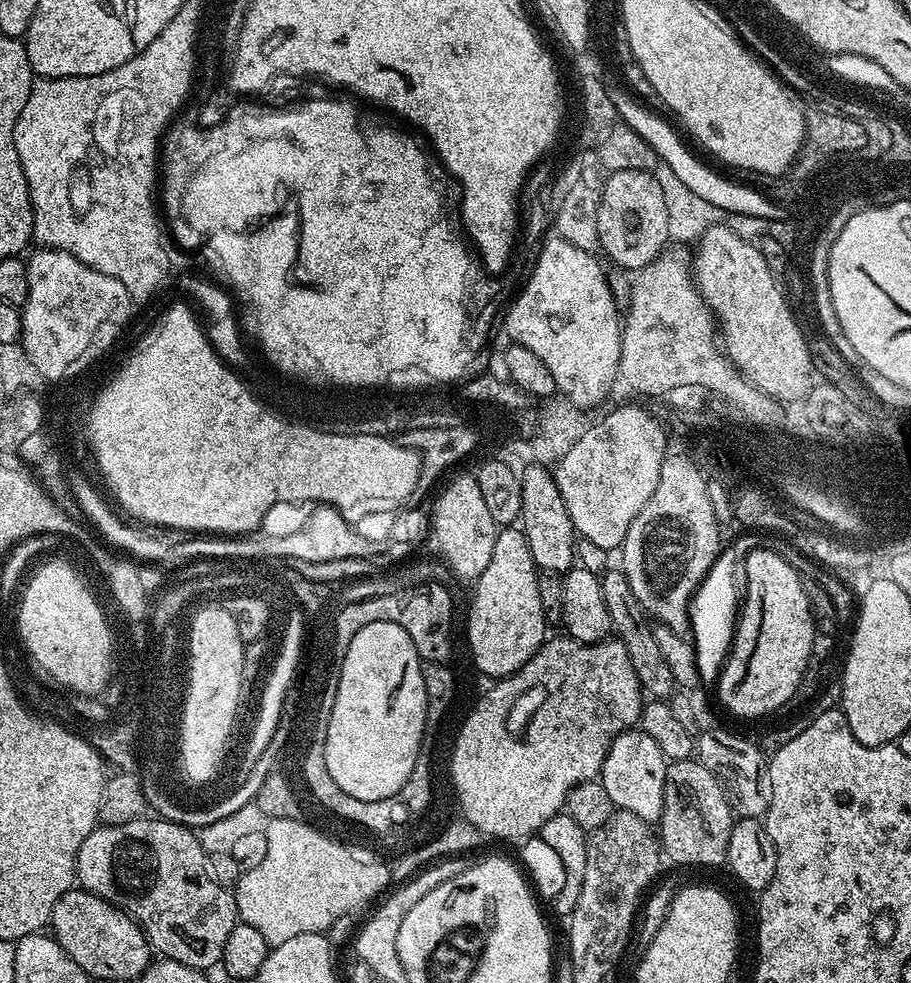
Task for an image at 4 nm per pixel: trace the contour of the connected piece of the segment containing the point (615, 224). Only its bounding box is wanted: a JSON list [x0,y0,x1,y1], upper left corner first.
[598,170,669,270]

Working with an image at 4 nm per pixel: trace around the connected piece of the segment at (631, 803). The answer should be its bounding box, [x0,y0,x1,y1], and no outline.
[598,730,669,822]

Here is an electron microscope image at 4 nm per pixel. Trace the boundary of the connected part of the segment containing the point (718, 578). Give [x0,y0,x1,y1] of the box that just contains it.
[688,536,754,685]

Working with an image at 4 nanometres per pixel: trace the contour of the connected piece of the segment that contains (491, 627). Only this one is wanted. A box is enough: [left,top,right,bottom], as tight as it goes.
[472,526,546,673]

